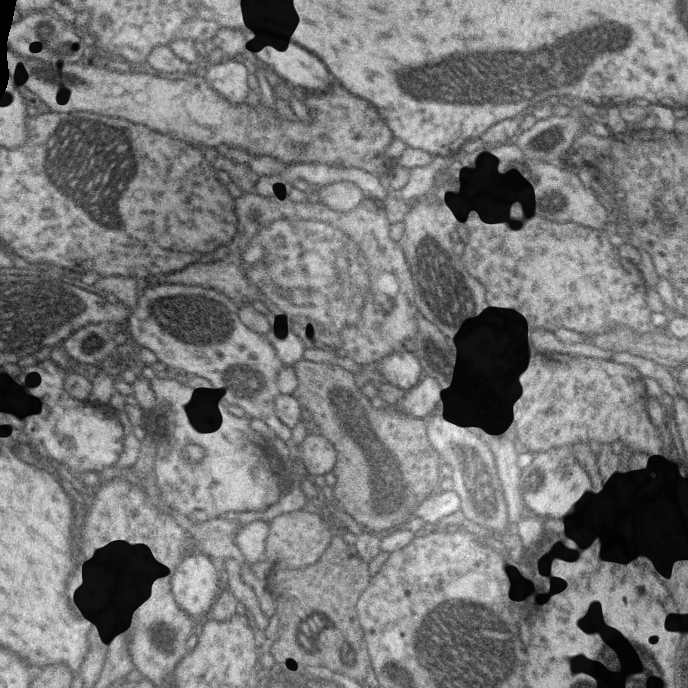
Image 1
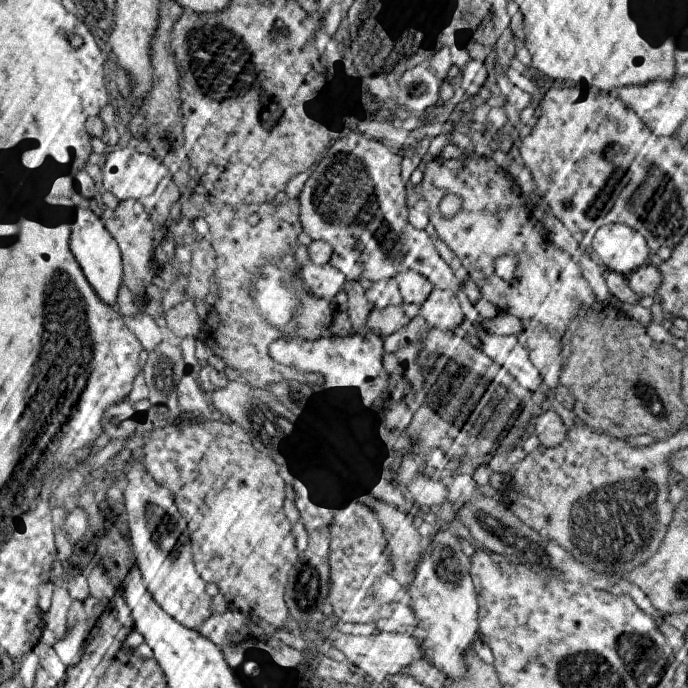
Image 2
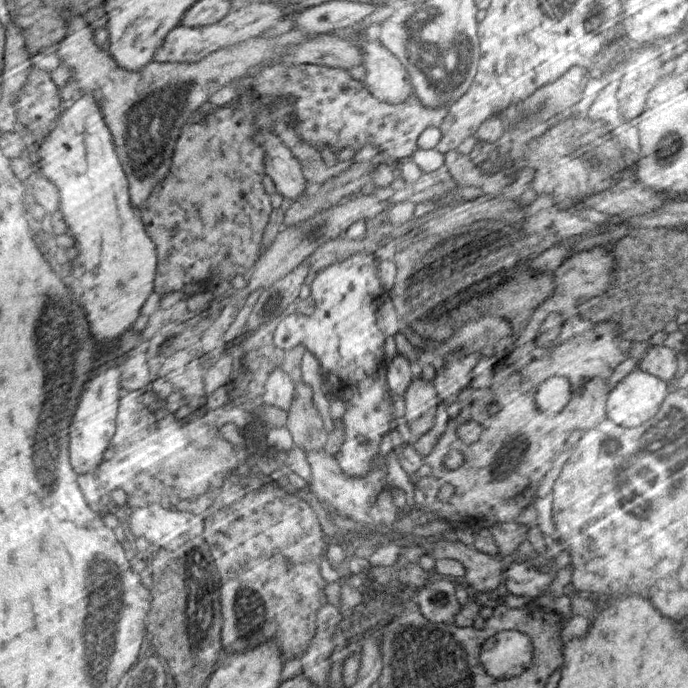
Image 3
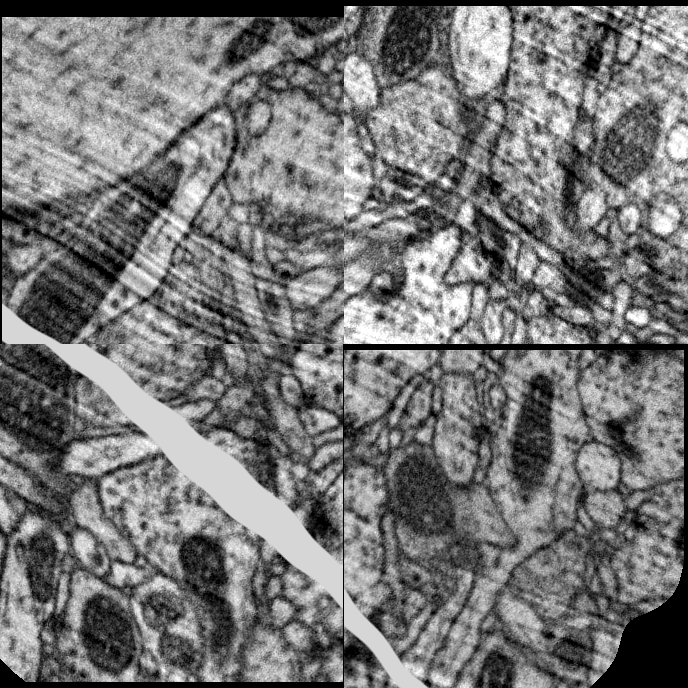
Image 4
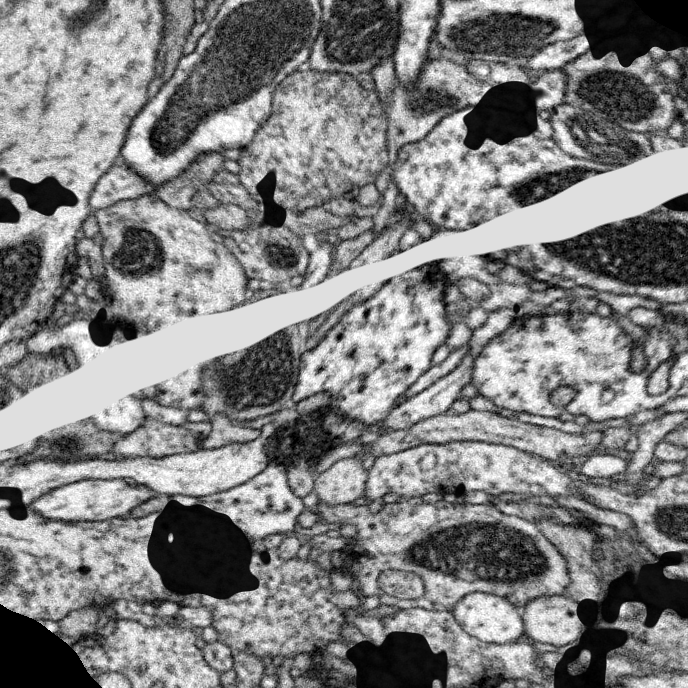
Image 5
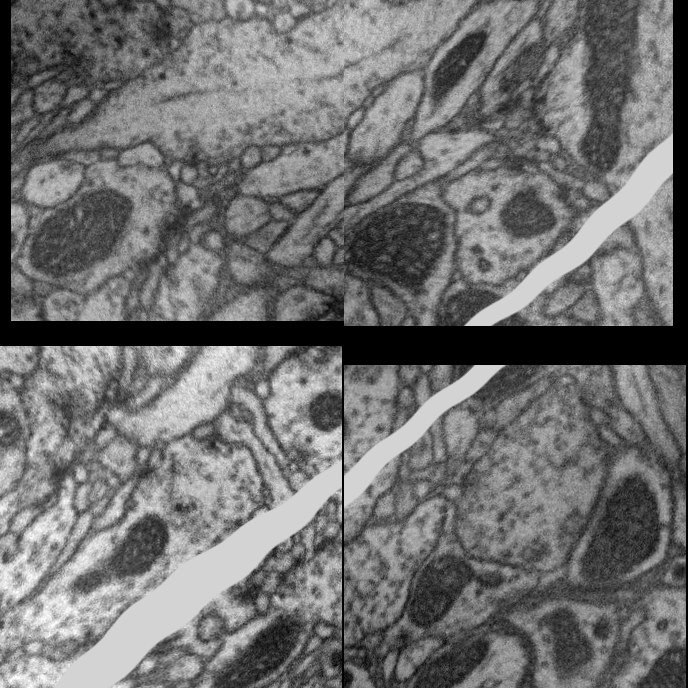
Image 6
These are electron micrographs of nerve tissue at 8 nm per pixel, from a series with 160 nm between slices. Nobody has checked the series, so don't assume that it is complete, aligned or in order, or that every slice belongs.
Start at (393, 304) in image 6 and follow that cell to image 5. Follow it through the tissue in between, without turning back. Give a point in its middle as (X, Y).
(347, 253)

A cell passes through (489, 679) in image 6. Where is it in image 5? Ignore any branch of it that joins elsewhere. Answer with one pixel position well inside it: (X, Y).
(504, 22)

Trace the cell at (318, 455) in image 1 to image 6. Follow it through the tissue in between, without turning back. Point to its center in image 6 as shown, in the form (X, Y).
(244, 214)

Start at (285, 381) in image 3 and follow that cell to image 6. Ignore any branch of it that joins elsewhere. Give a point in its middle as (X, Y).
(460, 429)

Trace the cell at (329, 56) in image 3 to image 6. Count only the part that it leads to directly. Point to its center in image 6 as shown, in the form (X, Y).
(447, 592)

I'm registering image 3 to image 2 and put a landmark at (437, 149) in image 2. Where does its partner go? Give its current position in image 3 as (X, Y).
(445, 534)

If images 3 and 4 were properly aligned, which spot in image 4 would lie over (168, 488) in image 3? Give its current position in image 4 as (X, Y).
(322, 122)

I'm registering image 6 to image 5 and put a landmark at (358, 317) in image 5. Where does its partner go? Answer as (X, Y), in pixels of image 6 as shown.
(370, 404)

